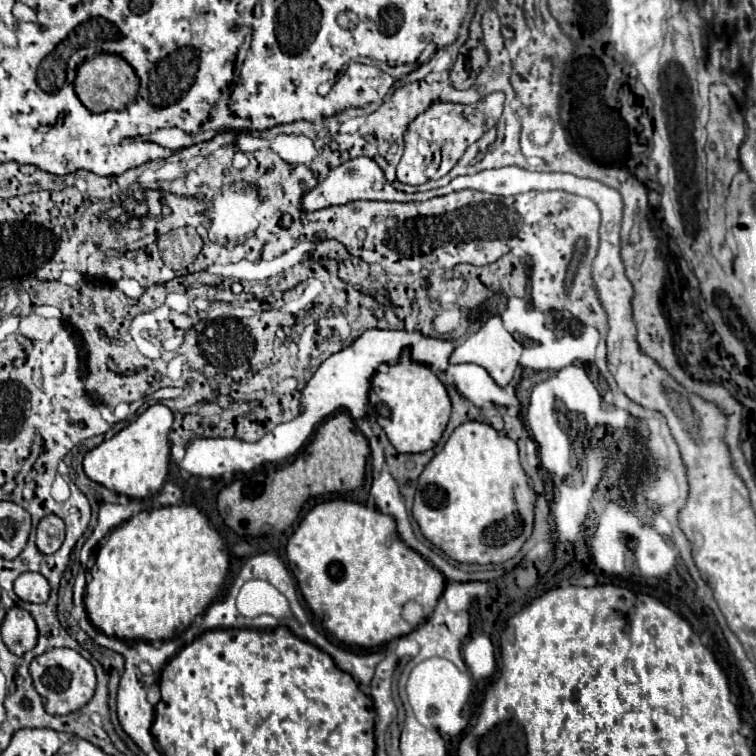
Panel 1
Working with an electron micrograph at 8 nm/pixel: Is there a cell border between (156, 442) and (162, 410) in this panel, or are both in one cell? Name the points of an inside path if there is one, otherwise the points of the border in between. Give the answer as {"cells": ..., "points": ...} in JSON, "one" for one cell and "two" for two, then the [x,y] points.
{"cells":"one","points":[[152,438]]}

